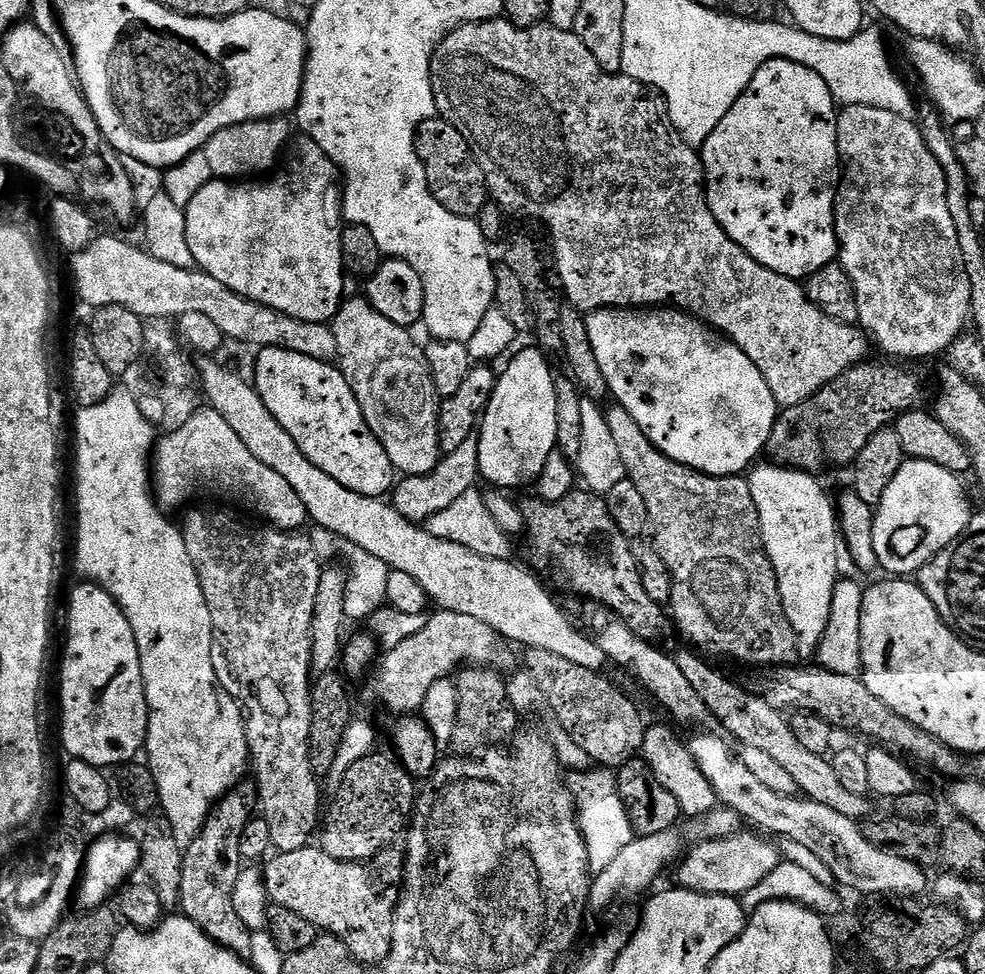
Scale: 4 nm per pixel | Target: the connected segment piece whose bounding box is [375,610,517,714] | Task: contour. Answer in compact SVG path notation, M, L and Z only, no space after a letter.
M433 611L422 630L389 647L384 652L385 656L383 653L375 669L376 696L392 712L419 713L426 694L430 694L430 686L434 686L436 680L449 679L465 665L495 668L501 674L507 673L507 668L515 669L516 660L512 657L511 650L513 651L509 641L500 636L494 626L486 626L486 622L478 622L478 618L470 618L467 614Z

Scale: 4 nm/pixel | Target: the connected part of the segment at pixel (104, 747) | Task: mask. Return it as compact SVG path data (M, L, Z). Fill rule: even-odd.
M80 582L68 600L68 645L64 648L64 665L60 668L60 716L64 719L60 724L60 736L64 739L64 748L69 752L67 755L71 759L90 762L95 768L111 770L112 767L115 769L117 766L135 761L139 757L136 755L139 752L141 755L145 751L148 738L148 703L142 682L142 662L140 661L138 642L134 638L134 630L130 630L130 622L126 622L126 614L122 614L118 602L101 584Z

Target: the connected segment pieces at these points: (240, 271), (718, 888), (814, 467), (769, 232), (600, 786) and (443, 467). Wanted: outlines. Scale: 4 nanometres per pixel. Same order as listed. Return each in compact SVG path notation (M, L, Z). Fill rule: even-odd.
M307 138L298 140L291 145L292 157L283 161L284 169L282 164L271 178L264 178L259 182L233 182L213 178L206 186L202 186L202 190L194 194L194 198L184 209L186 240L189 242L195 267L210 278L218 278L222 286L290 318L328 324L338 314L346 296L346 236L345 233L340 233L342 176L336 163L324 153L322 146Z
M747 830L730 838L722 840L704 838L699 842L701 844L697 848L689 847L686 855L679 861L679 864L681 863L679 887L689 888L691 892L743 898L747 892L754 890L754 886L758 886L758 882L770 878L770 874L774 874L774 870L778 870L782 863L780 849L775 843L767 844L766 841L751 836Z
M892 362L868 363L847 368L834 386L821 388L806 402L783 409L768 439L767 455L781 466L813 474L819 473L824 460L828 464L851 465L874 434L895 425L898 416L921 405L922 384L916 375L895 368Z
M771 60L756 71L750 86L718 122L704 143L702 163L708 205L722 230L750 258L791 280L803 281L838 256L836 194L841 171L836 141L838 105L814 70L789 60Z
M603 767L592 768L593 772L576 772L567 777L568 789L576 799L576 814L580 822L580 829L586 842L588 851L588 866L593 873L599 874L630 846L634 838L632 823L628 817L626 806L618 794L616 773Z
M473 433L456 450L441 457L434 471L428 475L401 477L392 492L393 507L407 520L422 524L439 511L446 510L451 503L462 498L462 495L473 491L476 480L479 481L480 478L478 440L479 435Z

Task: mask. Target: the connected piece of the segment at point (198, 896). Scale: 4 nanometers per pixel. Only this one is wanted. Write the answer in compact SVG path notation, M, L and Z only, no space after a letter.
M241 783L231 792L227 792L219 804L212 807L198 838L194 838L194 842L184 852L182 866L179 911L189 916L195 924L199 924L211 940L216 940L222 947L237 954L251 953L253 933L235 912L234 898L242 884L239 843L247 824L254 817L257 804L256 789L251 783Z

